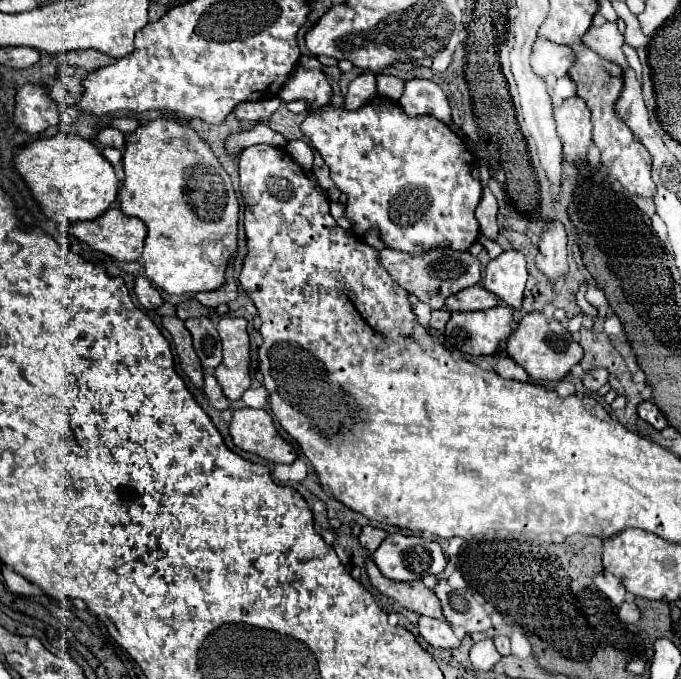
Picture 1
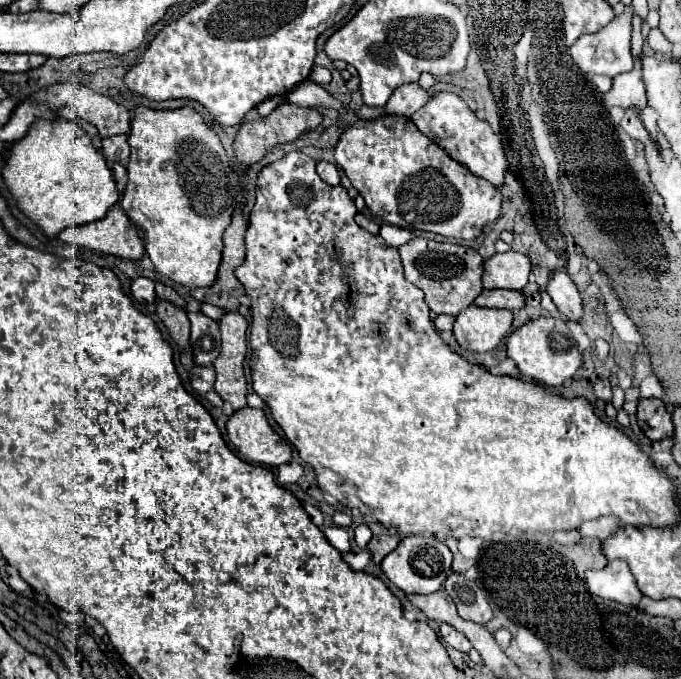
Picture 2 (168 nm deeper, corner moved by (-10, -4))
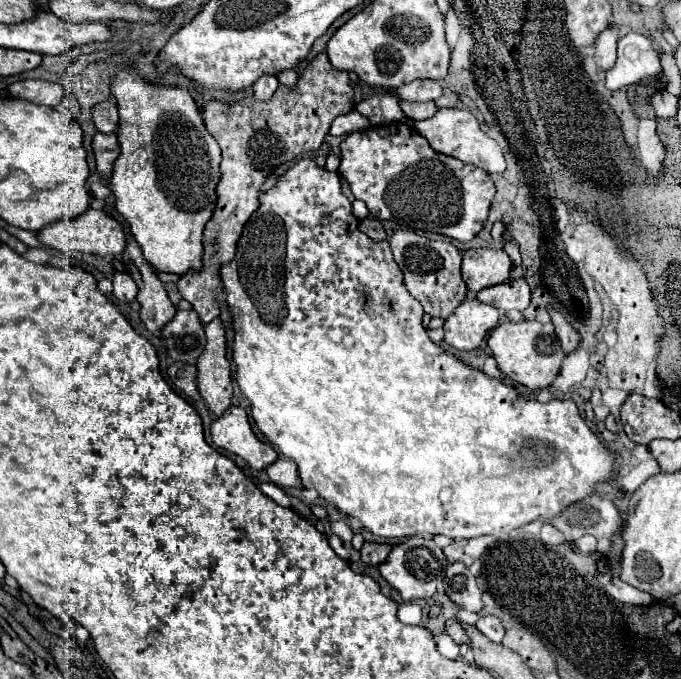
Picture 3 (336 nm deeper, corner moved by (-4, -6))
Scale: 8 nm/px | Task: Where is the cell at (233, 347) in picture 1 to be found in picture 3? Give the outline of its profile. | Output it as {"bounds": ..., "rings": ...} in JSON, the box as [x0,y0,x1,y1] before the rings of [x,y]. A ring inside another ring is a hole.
{"bounds":[195,318,233,416],"rings":[[[219,318],[209,322],[205,326],[205,350],[197,358],[195,368],[197,368],[197,390],[209,410],[215,416],[221,416],[229,404],[231,404],[231,394],[233,394],[233,384],[231,384],[231,372],[229,372],[229,362],[225,358],[225,328]]]}

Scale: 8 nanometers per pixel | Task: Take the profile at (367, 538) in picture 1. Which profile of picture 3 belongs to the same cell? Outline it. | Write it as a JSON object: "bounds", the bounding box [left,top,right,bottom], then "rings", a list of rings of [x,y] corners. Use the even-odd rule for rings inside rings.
{"bounds":[359,542,391,566],"rings":[[[365,542],[363,548],[359,550],[361,562],[369,566],[379,566],[381,562],[385,562],[389,552],[391,552],[391,544],[375,544],[375,542]]]}

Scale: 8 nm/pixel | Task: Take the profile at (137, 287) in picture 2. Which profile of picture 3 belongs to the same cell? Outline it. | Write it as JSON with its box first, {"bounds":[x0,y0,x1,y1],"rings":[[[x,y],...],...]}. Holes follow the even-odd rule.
{"bounds":[113,272,137,302],"rings":[[[113,272],[113,296],[131,302],[137,296],[137,286],[127,272]]]}

